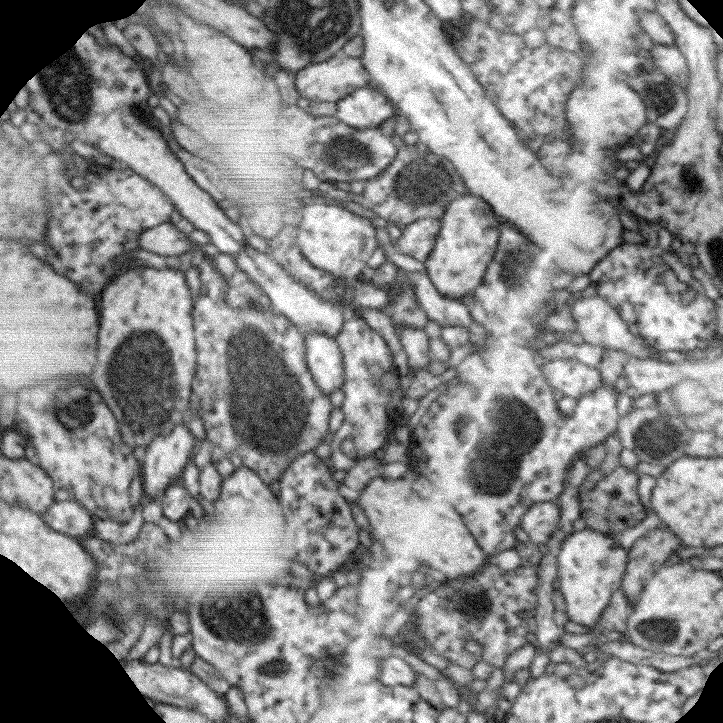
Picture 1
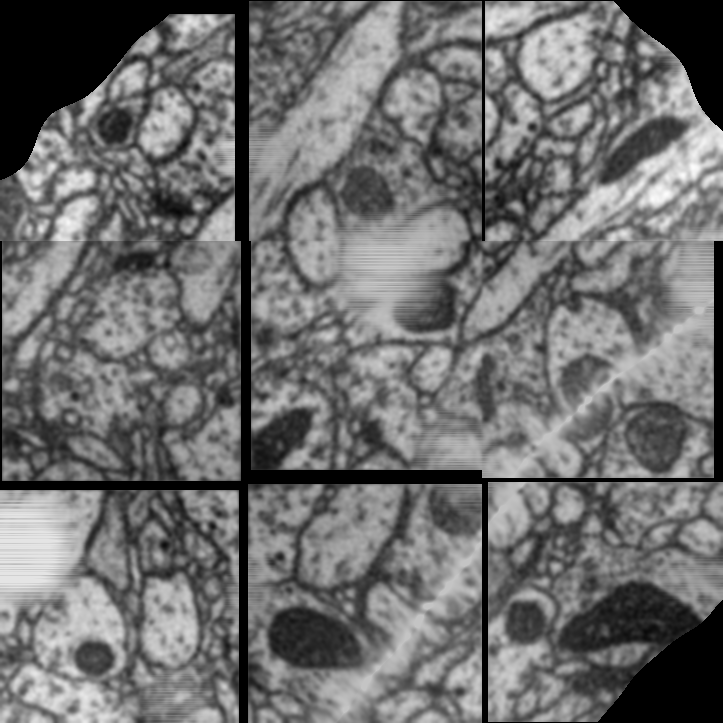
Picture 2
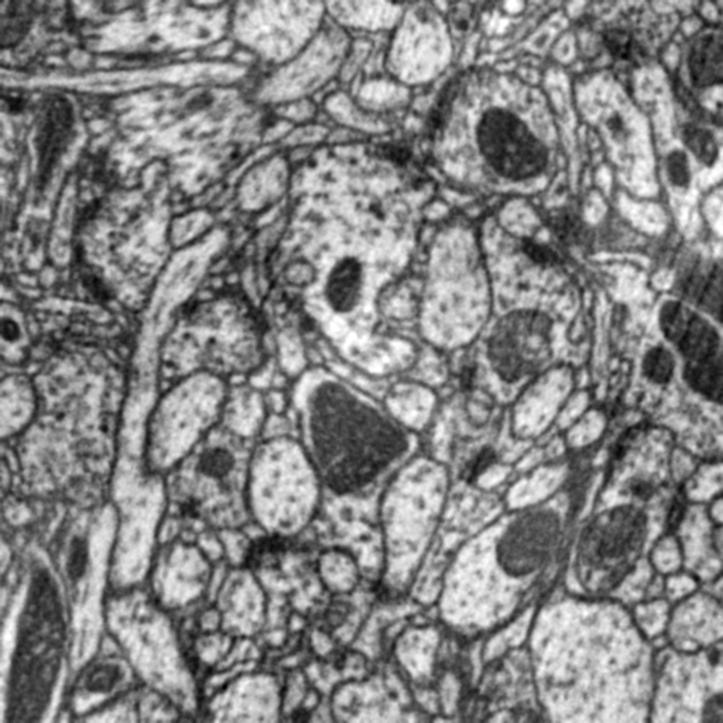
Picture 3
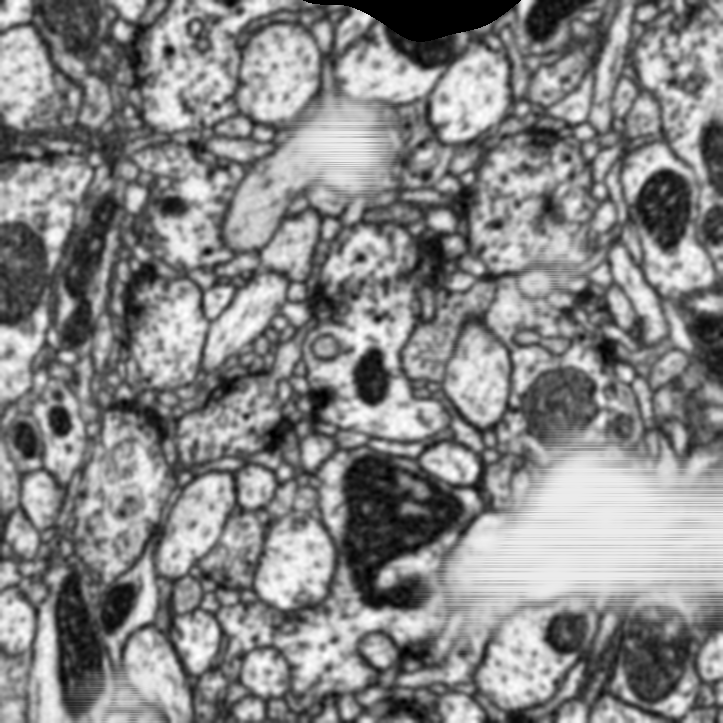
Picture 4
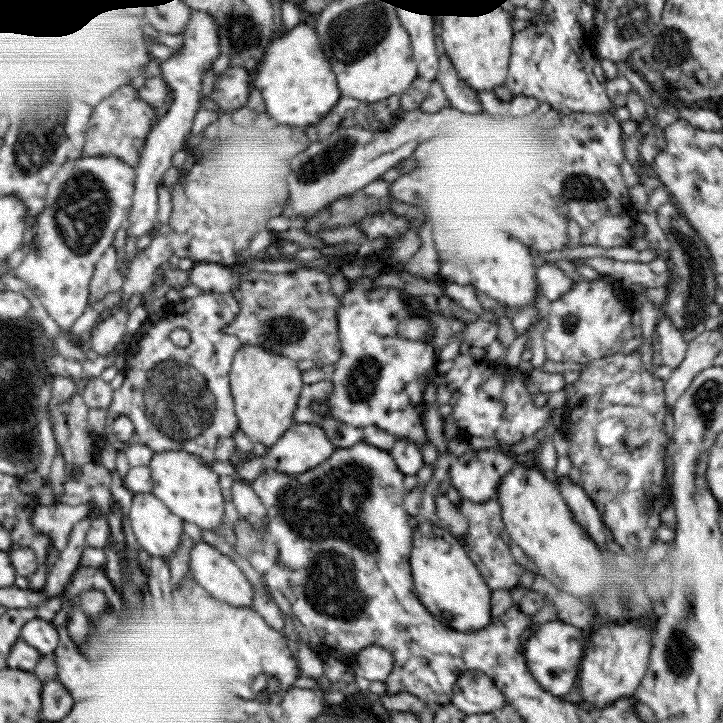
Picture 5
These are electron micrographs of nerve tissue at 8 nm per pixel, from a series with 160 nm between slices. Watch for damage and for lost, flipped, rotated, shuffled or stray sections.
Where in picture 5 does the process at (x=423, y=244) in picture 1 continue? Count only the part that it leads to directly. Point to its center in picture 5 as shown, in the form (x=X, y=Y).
(x=474, y=476)

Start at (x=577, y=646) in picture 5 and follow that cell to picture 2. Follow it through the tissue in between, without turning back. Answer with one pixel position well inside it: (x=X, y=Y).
(x=413, y=99)

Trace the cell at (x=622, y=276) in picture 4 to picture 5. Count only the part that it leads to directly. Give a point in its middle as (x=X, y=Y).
(x=183, y=71)

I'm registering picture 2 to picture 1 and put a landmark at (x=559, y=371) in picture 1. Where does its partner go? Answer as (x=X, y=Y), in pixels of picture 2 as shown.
(x=204, y=401)

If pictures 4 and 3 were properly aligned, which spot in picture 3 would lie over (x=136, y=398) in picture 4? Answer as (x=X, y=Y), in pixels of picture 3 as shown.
(x=91, y=321)

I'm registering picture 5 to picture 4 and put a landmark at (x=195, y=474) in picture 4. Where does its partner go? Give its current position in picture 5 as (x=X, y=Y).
(x=531, y=458)

